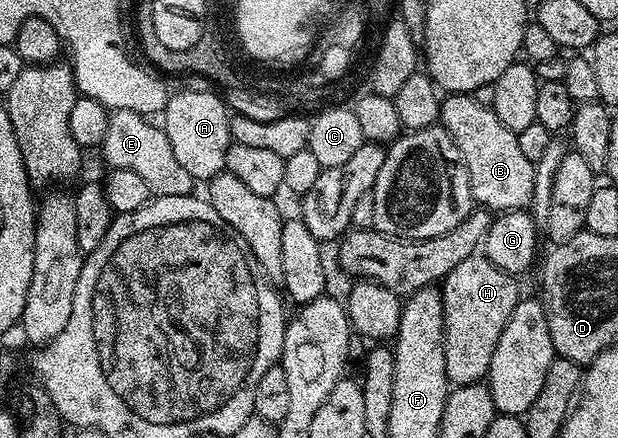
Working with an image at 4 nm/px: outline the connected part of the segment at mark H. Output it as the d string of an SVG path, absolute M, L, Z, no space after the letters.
M481 254L459 262L445 276L439 291L445 311L446 374L450 385L475 384L488 377L499 334L503 334L503 326L507 326L507 318L511 318L519 299L516 282Z

